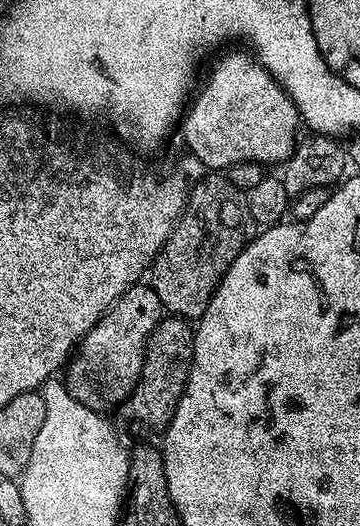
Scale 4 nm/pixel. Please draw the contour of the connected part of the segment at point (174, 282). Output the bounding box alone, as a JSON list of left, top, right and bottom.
[151,172,255,320]

